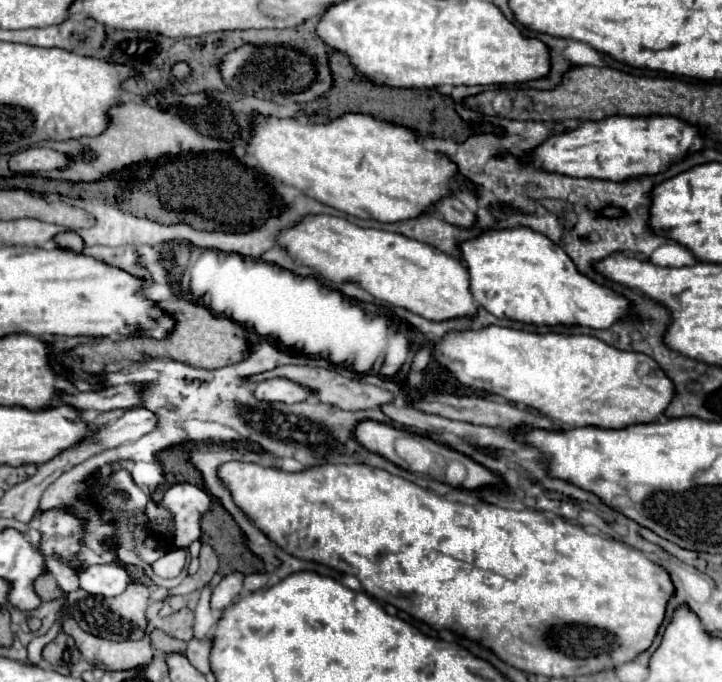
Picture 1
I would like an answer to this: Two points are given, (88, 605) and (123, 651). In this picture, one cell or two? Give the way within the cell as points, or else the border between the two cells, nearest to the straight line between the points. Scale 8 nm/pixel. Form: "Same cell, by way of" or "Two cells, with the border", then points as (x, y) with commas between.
Two cells, with the border (66, 616), (71, 616), (84, 632), (111, 641), (140, 641), (148, 636)

